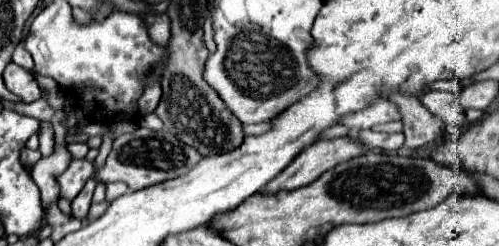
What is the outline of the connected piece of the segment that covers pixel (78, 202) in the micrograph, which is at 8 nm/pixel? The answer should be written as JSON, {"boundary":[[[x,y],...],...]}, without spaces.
{"boundary":[[[89,179],[85,183],[85,187],[81,189],[81,193],[71,201],[71,217],[75,217],[75,219],[85,219],[87,217],[95,185],[97,185],[97,181],[95,179]]]}

